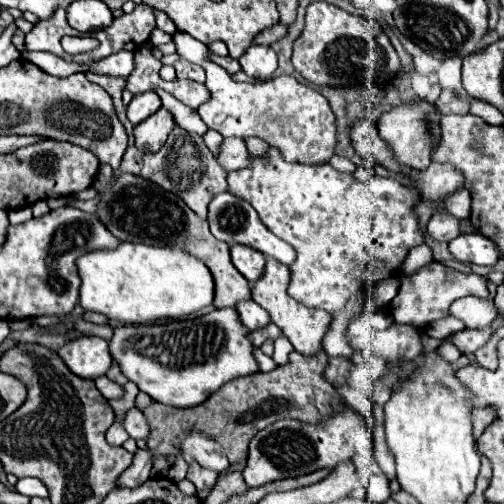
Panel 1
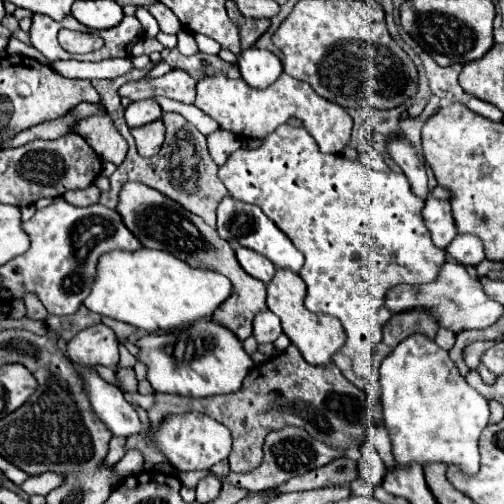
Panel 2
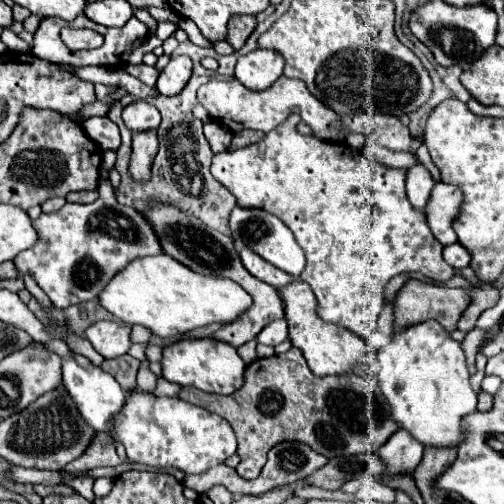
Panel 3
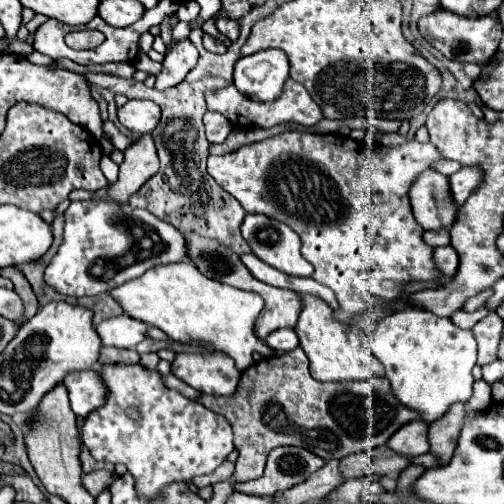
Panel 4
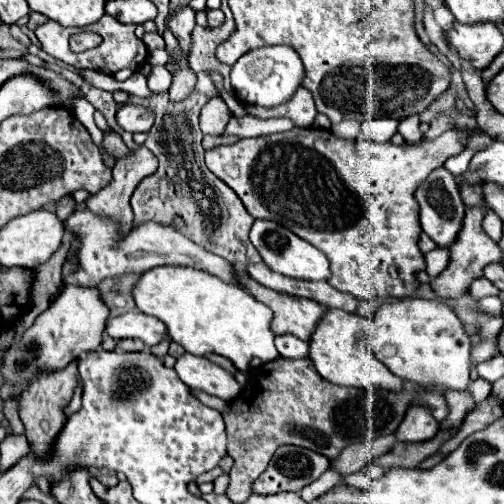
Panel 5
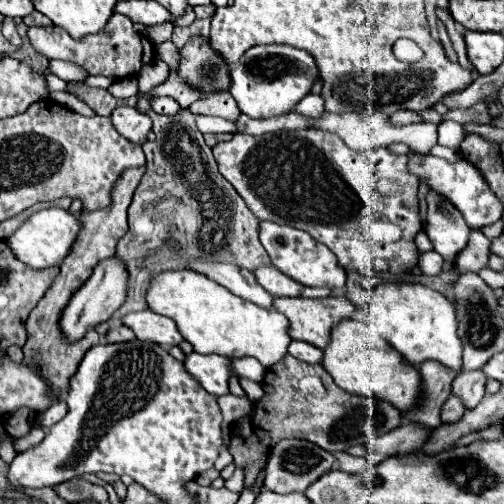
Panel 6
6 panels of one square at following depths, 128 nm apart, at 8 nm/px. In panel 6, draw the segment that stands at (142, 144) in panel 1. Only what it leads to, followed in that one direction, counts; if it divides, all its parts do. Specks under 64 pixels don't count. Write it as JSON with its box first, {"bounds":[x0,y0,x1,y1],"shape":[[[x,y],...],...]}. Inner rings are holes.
{"bounds":[24,168,144,394],"shape":[[[132,168],[128,172],[122,174],[122,178],[116,182],[114,190],[112,190],[112,204],[108,208],[96,210],[96,212],[82,212],[80,214],[80,222],[82,222],[82,230],[78,234],[78,240],[74,242],[70,254],[66,256],[66,260],[60,264],[60,274],[54,280],[52,288],[48,290],[48,294],[38,302],[38,306],[30,312],[28,318],[28,342],[24,344],[24,354],[26,358],[32,358],[34,364],[38,364],[46,376],[46,380],[50,382],[52,390],[56,394],[66,394],[68,390],[68,380],[70,376],[76,372],[80,360],[84,358],[84,352],[88,352],[88,348],[92,348],[94,344],[98,344],[100,336],[94,328],[90,328],[84,338],[76,340],[76,342],[68,342],[64,332],[60,330],[60,316],[64,312],[64,308],[68,306],[68,300],[72,298],[74,290],[80,288],[92,274],[94,266],[108,256],[114,256],[116,252],[116,242],[126,234],[128,224],[126,224],[126,210],[130,206],[132,194],[140,182],[144,174],[144,168]]]}

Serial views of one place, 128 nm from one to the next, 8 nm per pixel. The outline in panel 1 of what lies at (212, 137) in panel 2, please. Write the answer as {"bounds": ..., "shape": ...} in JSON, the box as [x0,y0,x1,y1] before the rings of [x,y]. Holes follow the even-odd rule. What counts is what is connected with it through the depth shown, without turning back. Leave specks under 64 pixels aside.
{"bounds":[216,138,250,170],"shape":[[[224,138],[218,148],[216,160],[226,170],[238,170],[250,166],[250,154],[246,152],[242,138]]]}

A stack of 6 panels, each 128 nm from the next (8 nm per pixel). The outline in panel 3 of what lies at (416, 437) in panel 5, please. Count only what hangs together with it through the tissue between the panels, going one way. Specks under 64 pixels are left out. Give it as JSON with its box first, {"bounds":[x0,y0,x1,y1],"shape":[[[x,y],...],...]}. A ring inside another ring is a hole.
{"bounds":[378,428,424,474],"shape":[[[402,428],[390,436],[388,444],[378,450],[378,456],[388,464],[386,474],[402,474],[402,472],[414,472],[414,468],[422,460],[424,446],[418,440],[412,440],[408,432]]]}

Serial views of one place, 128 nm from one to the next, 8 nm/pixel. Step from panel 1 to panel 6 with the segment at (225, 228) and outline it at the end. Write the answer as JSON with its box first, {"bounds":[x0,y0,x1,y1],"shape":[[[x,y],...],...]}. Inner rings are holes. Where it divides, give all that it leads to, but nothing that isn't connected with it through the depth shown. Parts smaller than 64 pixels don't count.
{"bounds":[260,222,346,292],"shape":[[[260,222],[260,242],[270,254],[272,264],[296,282],[304,286],[332,288],[334,292],[346,286],[346,270],[340,268],[334,252],[330,252],[330,248],[326,248],[306,232],[292,226],[280,226],[276,222]]]}

